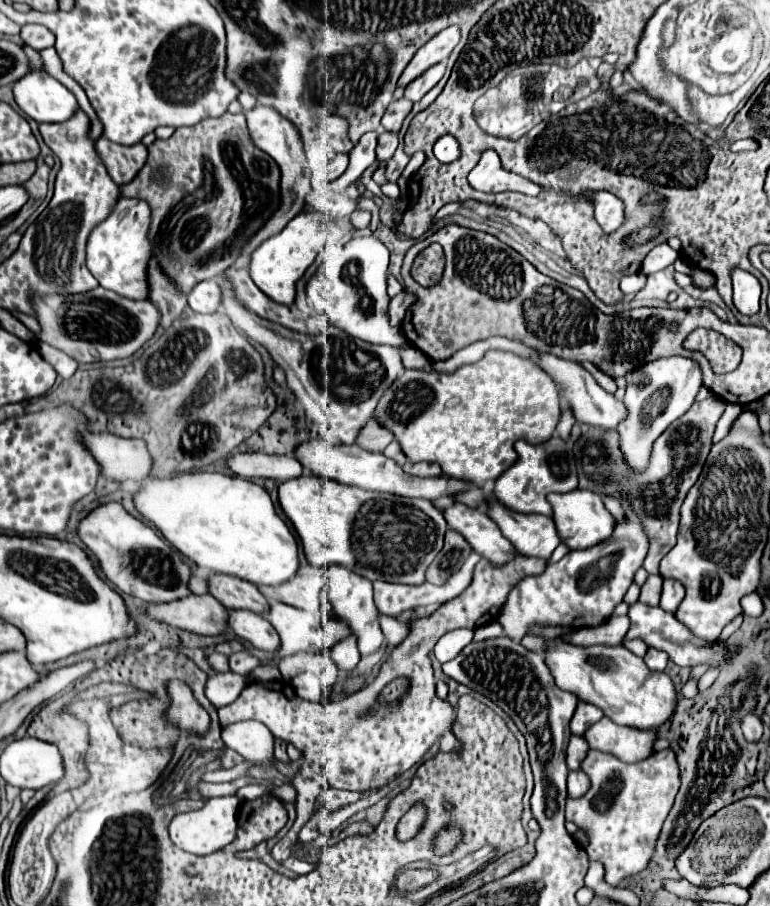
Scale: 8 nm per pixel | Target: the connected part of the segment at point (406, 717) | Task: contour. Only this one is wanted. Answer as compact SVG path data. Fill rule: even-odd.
M514 555L514 559L506 565L494 565L482 557L474 569L472 583L458 597L442 603L430 617L412 621L410 635L392 651L388 661L382 663L378 677L370 685L354 695L344 697L342 701L326 703L326 733L322 733L322 715L316 711L322 709L322 705L298 699L294 687L284 681L254 681L246 685L234 703L218 709L220 725L226 727L232 723L256 719L264 723L274 737L292 743L302 753L304 765L312 765L314 771L322 773L330 785L348 791L376 791L420 763L432 747L436 747L440 753L456 751L452 749L454 739L458 741L452 733L456 711L448 701L436 695L434 669L428 659L428 653L434 649L436 641L452 629L476 629L496 621L510 587L514 587L514 583L518 583L522 577L538 575L544 569L546 561L538 557ZM396 677L410 679L408 695L396 707L378 705L378 693Z

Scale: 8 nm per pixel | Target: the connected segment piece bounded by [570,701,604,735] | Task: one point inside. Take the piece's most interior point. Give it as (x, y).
(586, 714)

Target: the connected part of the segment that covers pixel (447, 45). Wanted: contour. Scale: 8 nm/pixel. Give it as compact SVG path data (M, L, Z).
M452 25L446 27L444 31L440 31L436 37L432 37L408 63L408 67L404 69L402 77L400 77L400 85L408 85L412 79L416 79L418 75L422 75L428 67L432 67L434 63L446 59L452 49L458 45L460 41L460 25Z

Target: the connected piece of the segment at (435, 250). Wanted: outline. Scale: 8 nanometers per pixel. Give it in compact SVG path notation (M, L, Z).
M432 243L424 251L420 251L418 257L414 259L412 277L422 287L438 285L438 281L442 279L442 273L444 273L444 264L445 258L442 247L438 243Z

